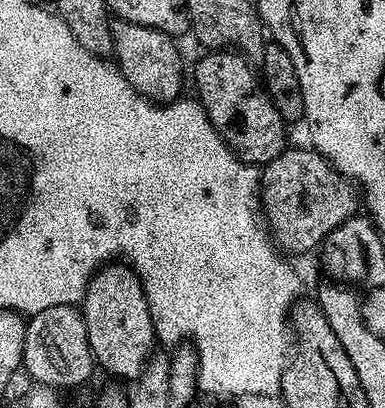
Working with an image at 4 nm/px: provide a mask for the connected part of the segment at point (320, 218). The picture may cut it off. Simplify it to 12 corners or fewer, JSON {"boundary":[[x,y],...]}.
{"boundary":[[314,148],[262,170],[262,213],[285,255],[357,217],[357,187]]}

